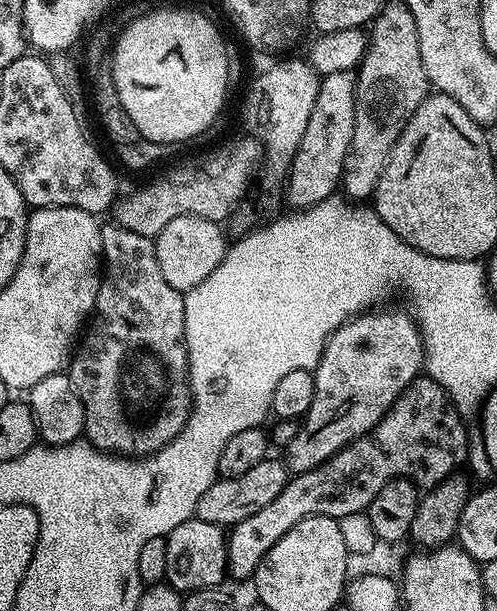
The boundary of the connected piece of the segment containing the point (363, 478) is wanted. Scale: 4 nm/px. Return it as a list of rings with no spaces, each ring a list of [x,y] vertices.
[[[428,376],[418,377],[413,383],[397,395],[397,399],[391,404],[389,411],[381,417],[371,431],[371,437],[362,436],[350,442],[348,446],[342,447],[335,452],[323,464],[311,468],[302,474],[294,474],[285,483],[283,492],[271,500],[264,508],[259,508],[255,516],[247,516],[247,520],[237,523],[228,531],[227,541],[229,543],[229,568],[228,573],[237,578],[252,579],[253,573],[257,571],[257,565],[267,556],[267,552],[279,539],[299,520],[315,516],[327,516],[338,520],[346,518],[349,514],[359,514],[368,511],[371,500],[383,488],[383,484],[392,478],[410,478],[421,488],[432,488],[454,473],[456,462],[465,458],[465,426],[457,422],[457,414],[452,410],[451,399],[444,388]]]

